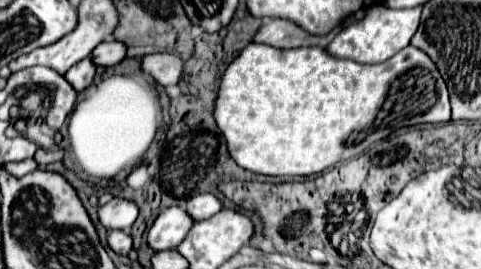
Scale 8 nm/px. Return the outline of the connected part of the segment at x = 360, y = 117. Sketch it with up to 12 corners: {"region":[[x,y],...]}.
{"region":[[250,43],[214,121],[242,169],[306,177],[448,123],[436,65]]}

